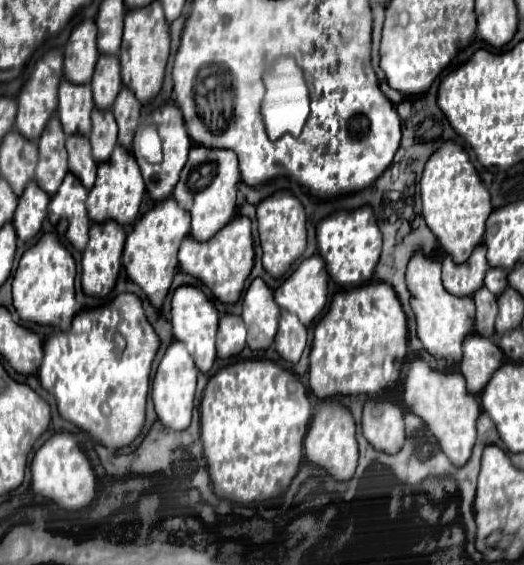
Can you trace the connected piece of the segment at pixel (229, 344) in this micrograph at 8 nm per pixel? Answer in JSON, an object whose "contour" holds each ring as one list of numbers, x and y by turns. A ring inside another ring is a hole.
{"contour":[[223,315,217,331,217,357,229,359,245,347,245,323,239,315]]}

